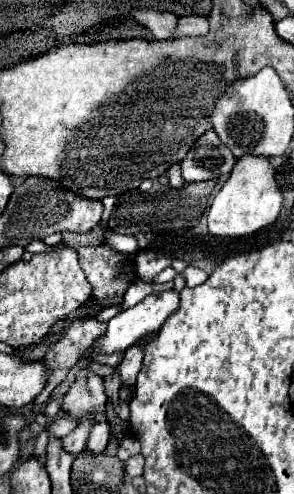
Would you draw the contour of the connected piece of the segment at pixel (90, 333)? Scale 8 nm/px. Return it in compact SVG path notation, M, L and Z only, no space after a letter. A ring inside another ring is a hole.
M98 319L74 321L66 329L64 337L58 339L44 355L50 379L44 388L44 393L34 399L36 403L49 402L56 386L65 380L68 371L81 360L81 353L88 348L88 345L92 345L92 339L96 339L96 335L104 333L104 329L107 329L107 322Z

